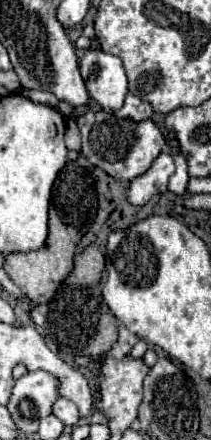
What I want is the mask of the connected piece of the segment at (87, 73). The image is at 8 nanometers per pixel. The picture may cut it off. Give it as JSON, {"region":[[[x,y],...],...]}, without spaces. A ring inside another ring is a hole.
{"region":[[[88,49],[80,61],[80,71],[90,97],[106,111],[116,111],[124,105],[128,81],[118,57],[102,49]]]}

